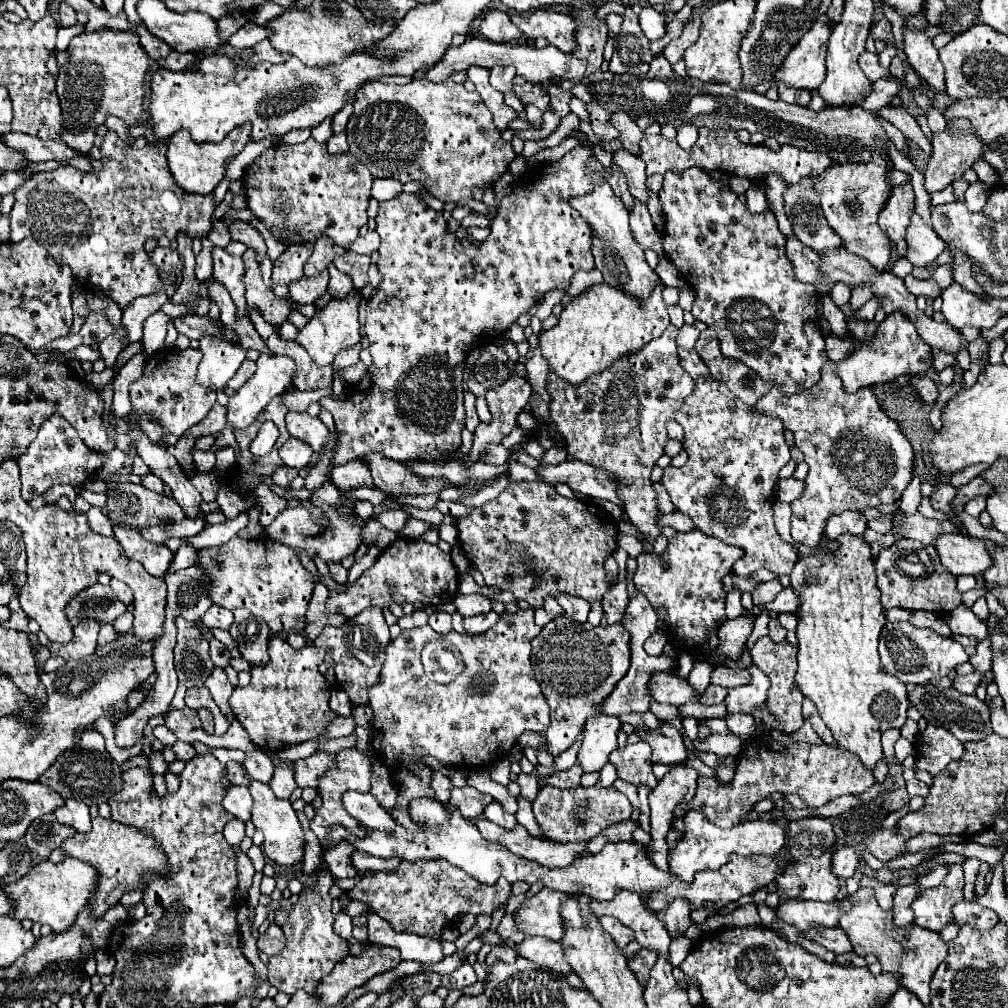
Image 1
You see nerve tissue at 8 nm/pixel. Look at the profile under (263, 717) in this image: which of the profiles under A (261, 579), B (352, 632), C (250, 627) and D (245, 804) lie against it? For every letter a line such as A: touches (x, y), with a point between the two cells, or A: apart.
A: touches (279, 635)
B: touches (319, 647)
C: touches (267, 653)
D: apart

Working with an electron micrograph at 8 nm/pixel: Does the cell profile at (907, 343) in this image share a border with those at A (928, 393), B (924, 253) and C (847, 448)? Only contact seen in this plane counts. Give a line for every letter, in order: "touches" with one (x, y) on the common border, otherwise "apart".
A: touches (916, 375)
B: apart
C: touches (842, 382)

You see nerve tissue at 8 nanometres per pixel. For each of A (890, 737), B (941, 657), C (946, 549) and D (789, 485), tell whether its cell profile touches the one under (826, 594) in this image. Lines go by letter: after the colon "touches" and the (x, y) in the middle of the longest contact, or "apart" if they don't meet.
A: touches (881, 738)
B: touches (881, 660)
C: apart
D: apart

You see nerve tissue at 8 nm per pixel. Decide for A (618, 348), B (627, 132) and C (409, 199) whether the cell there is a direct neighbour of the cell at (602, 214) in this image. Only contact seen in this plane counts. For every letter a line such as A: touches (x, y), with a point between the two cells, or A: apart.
A: touches (631, 292)
B: apart
C: touches (584, 219)

